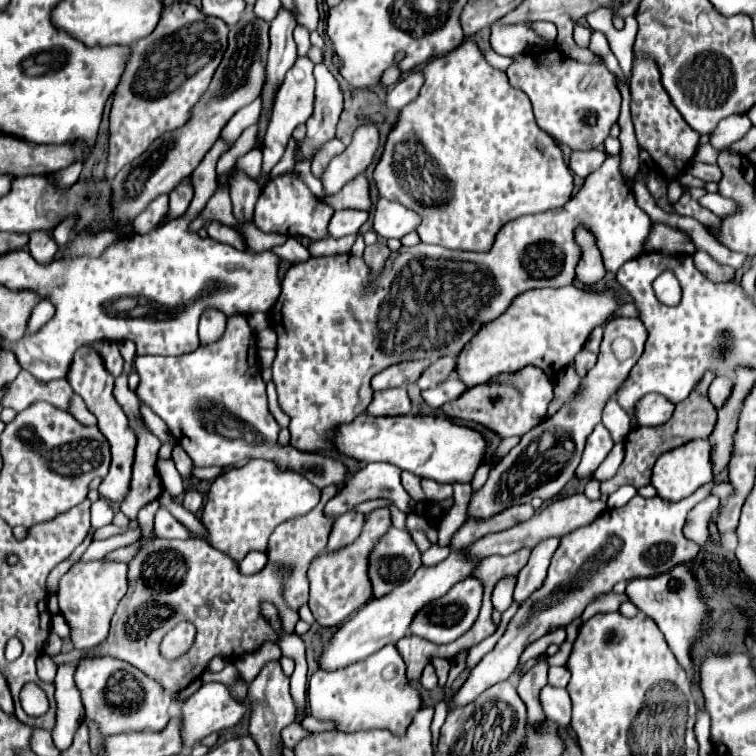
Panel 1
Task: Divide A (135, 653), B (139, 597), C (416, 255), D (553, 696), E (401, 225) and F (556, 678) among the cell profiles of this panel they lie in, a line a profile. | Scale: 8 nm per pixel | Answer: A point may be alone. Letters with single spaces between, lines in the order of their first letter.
A B
C
D
E
F

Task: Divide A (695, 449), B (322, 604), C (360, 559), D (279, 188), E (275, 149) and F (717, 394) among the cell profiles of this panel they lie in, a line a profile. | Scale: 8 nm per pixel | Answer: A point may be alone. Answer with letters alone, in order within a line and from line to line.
A
B C
D
E
F

